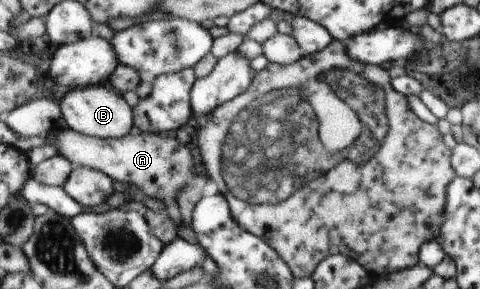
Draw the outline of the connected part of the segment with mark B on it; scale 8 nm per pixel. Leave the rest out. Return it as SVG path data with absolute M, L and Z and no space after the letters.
M108 83L73 89L59 97L63 119L67 128L76 132L100 137L101 139L117 139L129 135L135 125L134 110L123 96L112 89Z

